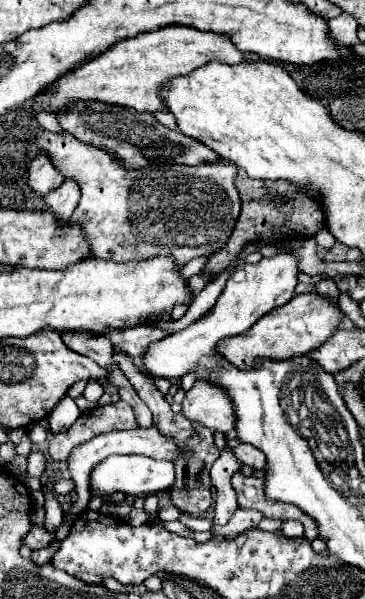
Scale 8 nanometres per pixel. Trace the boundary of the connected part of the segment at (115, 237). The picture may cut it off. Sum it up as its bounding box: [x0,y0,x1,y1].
[36,130,240,266]

